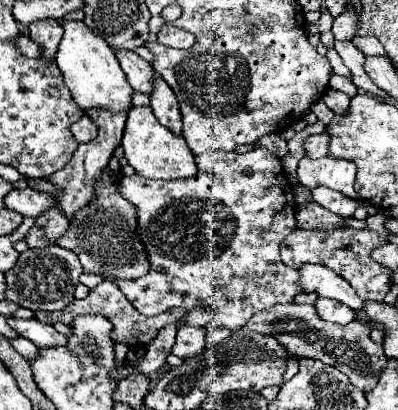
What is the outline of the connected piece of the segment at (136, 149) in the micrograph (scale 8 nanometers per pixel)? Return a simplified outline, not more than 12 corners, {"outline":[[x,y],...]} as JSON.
{"outline":[[131,108],[121,144],[143,178],[197,174],[183,134]]}

